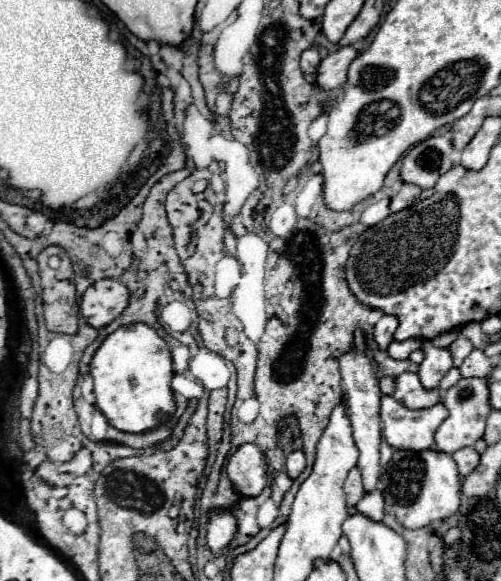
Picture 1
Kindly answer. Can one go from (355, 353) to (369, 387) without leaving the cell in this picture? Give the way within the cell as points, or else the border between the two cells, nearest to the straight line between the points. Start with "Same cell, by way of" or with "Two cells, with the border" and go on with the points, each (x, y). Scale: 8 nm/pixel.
Same cell, by way of (365, 370)

